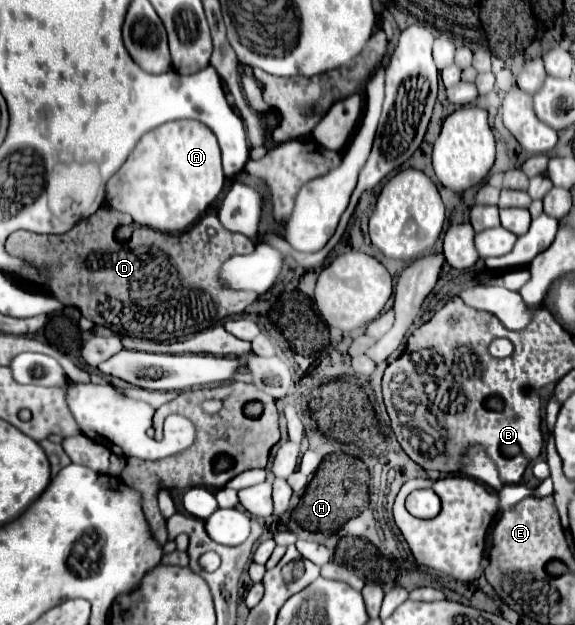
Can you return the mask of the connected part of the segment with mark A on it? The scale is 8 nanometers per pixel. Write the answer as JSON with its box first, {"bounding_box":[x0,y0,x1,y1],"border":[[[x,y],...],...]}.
{"bounding_box":[105,119,223,233],"border":[[[179,119],[139,139],[123,167],[107,181],[105,205],[131,215],[137,225],[163,233],[181,233],[217,199],[223,183],[219,143],[213,131],[201,121]]]}

